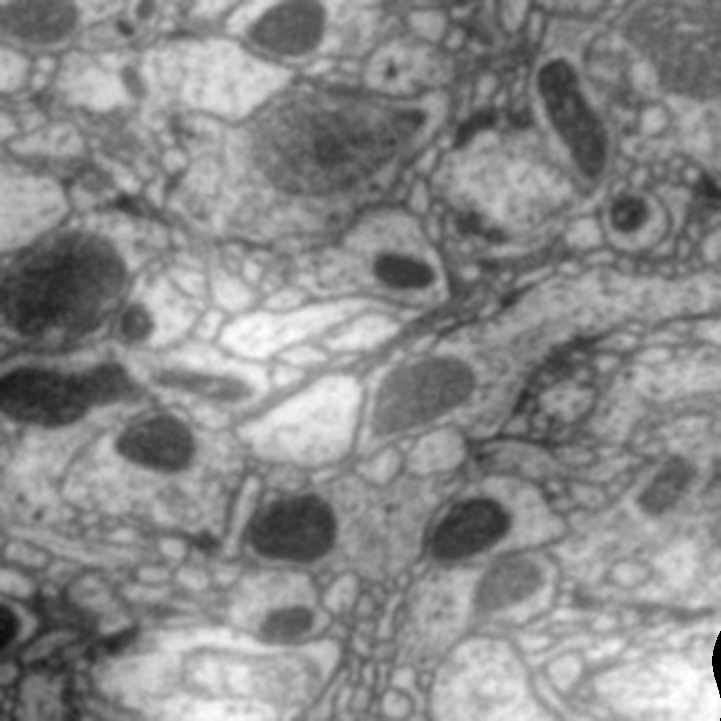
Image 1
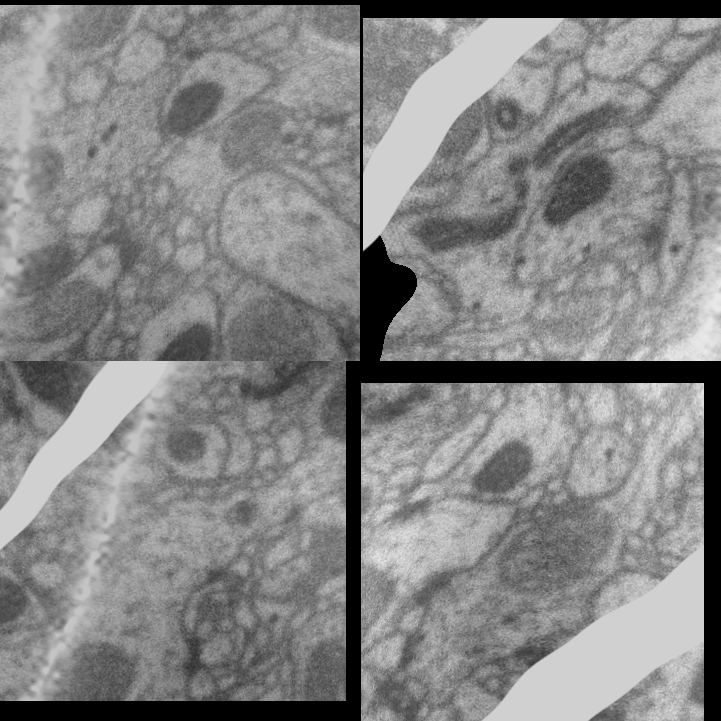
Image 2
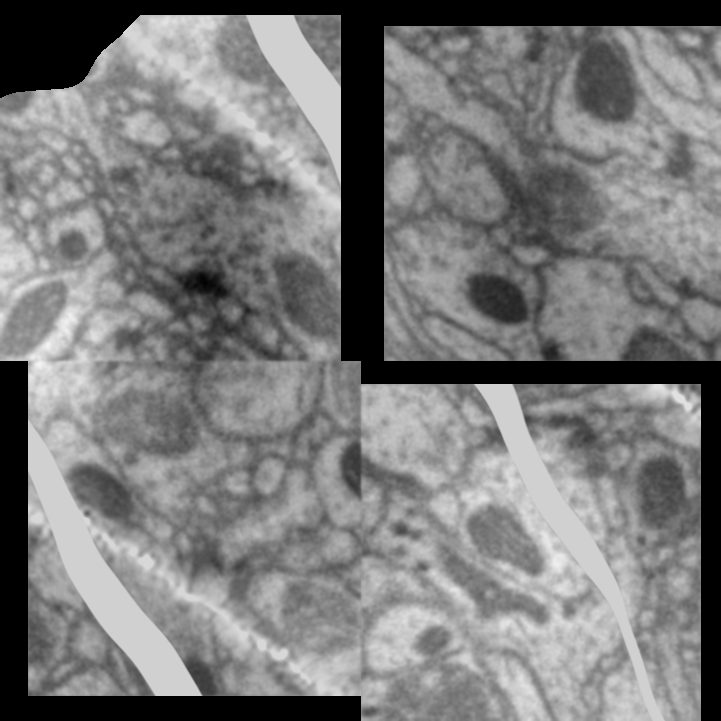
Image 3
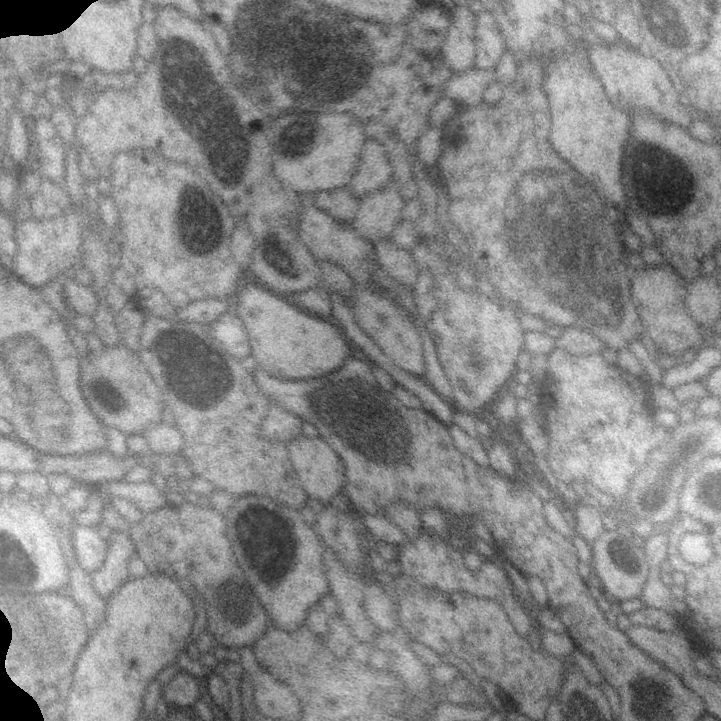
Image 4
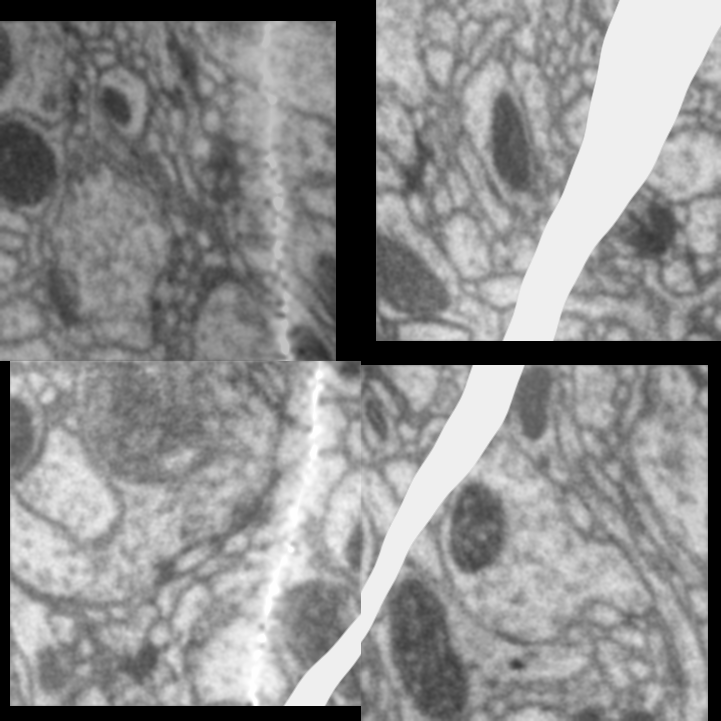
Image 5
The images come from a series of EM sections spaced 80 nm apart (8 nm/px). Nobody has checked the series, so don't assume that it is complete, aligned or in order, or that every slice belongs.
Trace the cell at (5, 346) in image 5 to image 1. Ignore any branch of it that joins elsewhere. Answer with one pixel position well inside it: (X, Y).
(431, 24)

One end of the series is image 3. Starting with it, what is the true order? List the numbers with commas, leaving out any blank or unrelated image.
3, 2, 1, 4, 5

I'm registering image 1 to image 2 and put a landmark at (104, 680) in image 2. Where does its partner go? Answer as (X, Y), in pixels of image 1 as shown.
(438, 389)

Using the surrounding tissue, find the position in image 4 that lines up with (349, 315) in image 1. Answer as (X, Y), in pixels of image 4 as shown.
(408, 318)

